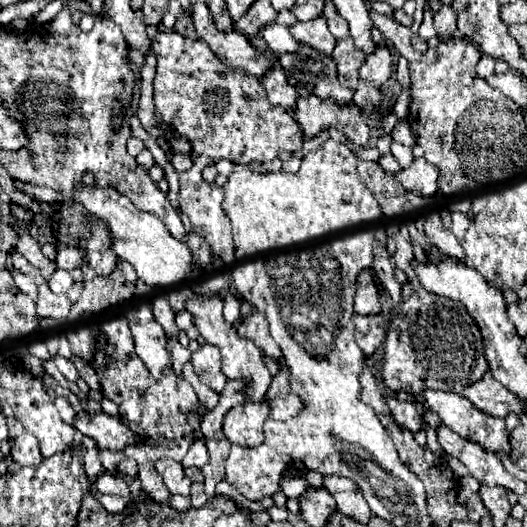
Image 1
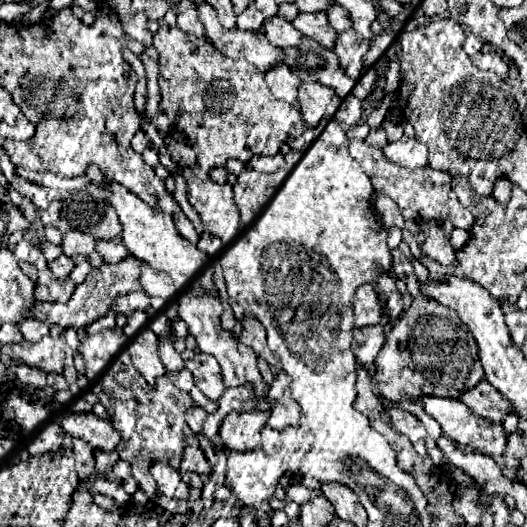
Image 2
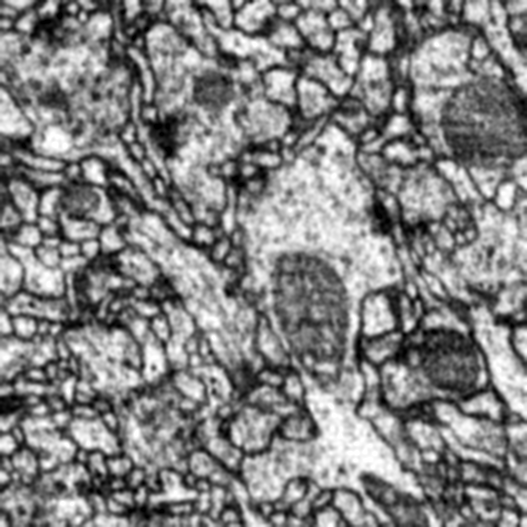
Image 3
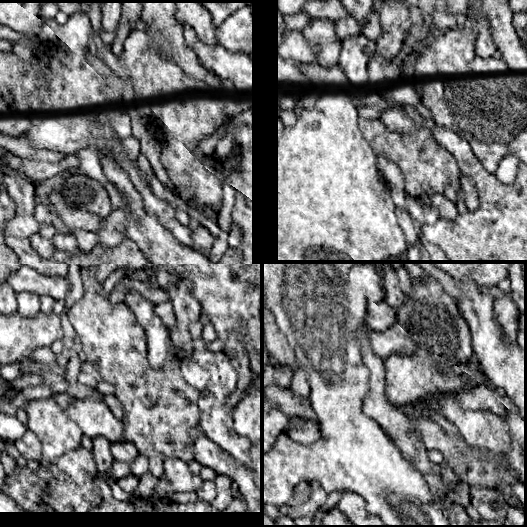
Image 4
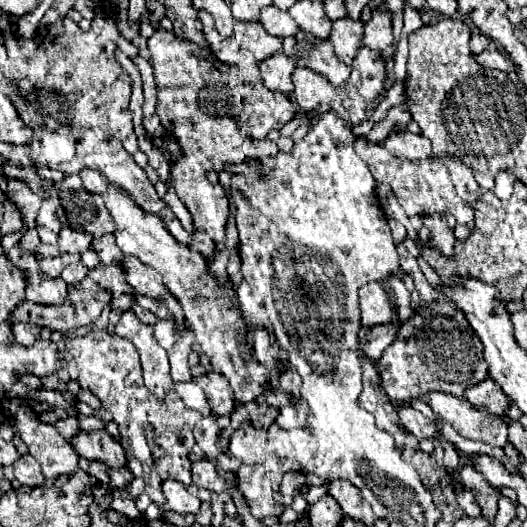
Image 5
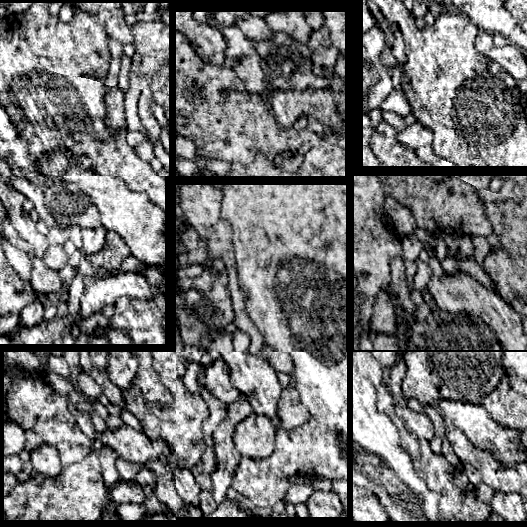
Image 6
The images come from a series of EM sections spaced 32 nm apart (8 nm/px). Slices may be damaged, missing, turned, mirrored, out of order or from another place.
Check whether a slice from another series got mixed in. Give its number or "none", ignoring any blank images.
none

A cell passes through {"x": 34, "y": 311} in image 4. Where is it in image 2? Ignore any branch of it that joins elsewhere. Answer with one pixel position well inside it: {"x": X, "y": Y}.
{"x": 32, "y": 330}

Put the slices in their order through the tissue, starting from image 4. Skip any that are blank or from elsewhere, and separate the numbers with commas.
4, 3, 5, 2, 1, 6

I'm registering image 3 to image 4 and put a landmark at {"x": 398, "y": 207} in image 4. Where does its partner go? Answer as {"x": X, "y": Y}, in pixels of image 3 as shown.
{"x": 396, "y": 238}

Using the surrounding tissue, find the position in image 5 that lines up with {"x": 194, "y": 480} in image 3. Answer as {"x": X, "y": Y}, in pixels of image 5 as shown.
{"x": 196, "y": 489}

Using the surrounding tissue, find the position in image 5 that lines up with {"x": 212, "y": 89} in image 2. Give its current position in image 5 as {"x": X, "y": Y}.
{"x": 207, "y": 92}

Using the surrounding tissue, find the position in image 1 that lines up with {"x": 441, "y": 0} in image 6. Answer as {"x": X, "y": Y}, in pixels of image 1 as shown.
{"x": 444, "y": 24}

